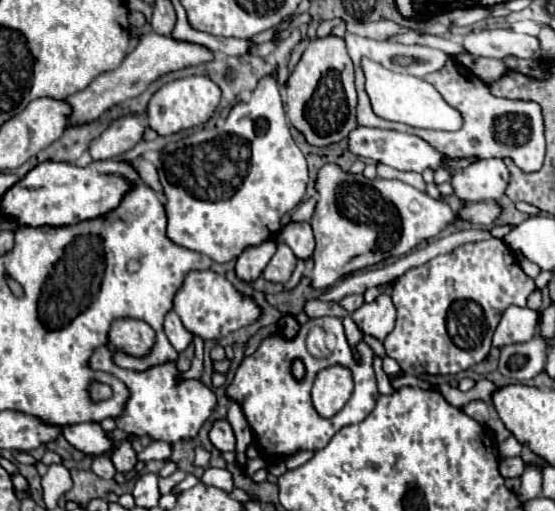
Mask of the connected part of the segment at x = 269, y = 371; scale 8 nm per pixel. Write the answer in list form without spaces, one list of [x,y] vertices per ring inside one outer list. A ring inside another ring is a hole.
[[[326,316],[322,320],[308,320],[306,324],[302,324],[300,332],[292,340],[278,336],[278,334],[264,338],[262,344],[258,346],[258,350],[240,362],[232,384],[226,386],[226,396],[240,404],[242,414],[244,414],[246,422],[250,424],[250,430],[256,436],[258,452],[266,462],[274,464],[276,460],[284,460],[300,450],[314,450],[316,452],[316,450],[324,448],[340,428],[362,422],[374,410],[374,404],[380,396],[378,388],[376,388],[374,370],[372,370],[374,352],[370,350],[370,346],[366,342],[360,342],[356,352],[358,352],[358,360],[354,358],[352,348],[346,342],[342,320],[334,318],[334,316]],[[314,326],[330,328],[330,332],[336,336],[336,346],[328,358],[314,358],[306,350],[306,336],[308,336],[310,328],[314,328]],[[296,358],[300,358],[304,362],[304,368],[306,368],[306,374],[302,380],[296,380],[292,376],[292,362]],[[334,364],[348,366],[354,374],[356,386],[354,386],[352,398],[346,402],[346,406],[340,412],[334,414],[334,418],[322,418],[312,406],[310,388],[312,388],[314,376],[320,370],[334,366]]]

